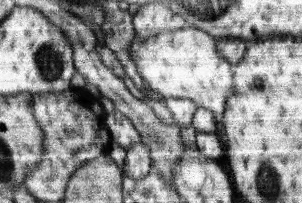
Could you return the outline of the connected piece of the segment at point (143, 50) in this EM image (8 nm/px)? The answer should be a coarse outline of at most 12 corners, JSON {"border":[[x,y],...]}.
{"border":[[187,25],[136,36],[130,54],[147,87],[222,118],[231,64],[215,38]]}

